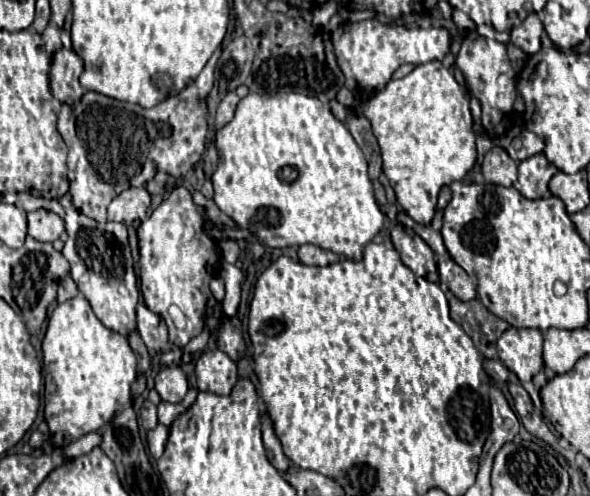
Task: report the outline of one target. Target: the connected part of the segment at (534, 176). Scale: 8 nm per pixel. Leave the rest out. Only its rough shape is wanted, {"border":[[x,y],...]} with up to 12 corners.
{"border":[[535,154],[519,164],[515,188],[529,200],[547,192],[557,168]]}

